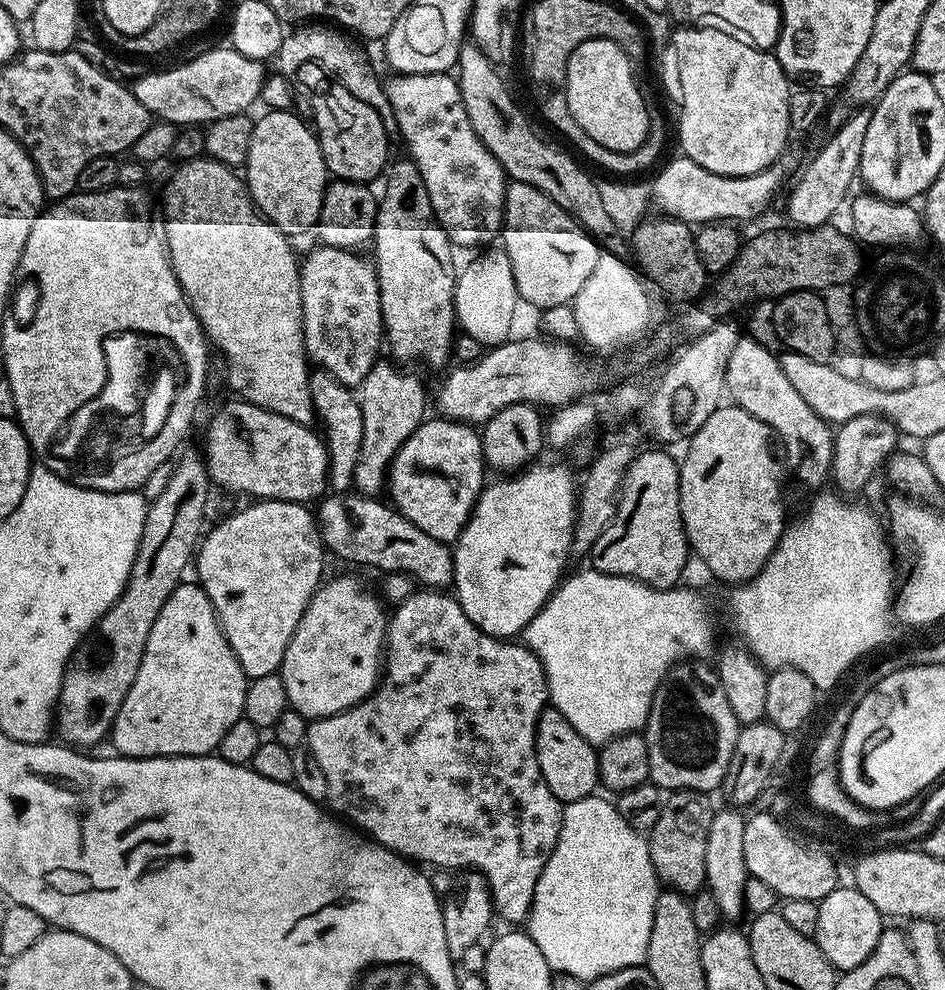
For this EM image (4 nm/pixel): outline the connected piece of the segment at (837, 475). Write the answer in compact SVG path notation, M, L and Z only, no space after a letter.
M860 414L858 418L850 418L845 424L839 425L832 438L830 480L835 491L848 498L859 497L856 495L871 482L872 475L879 473L889 456L897 451L896 439L898 433L895 426L878 414Z

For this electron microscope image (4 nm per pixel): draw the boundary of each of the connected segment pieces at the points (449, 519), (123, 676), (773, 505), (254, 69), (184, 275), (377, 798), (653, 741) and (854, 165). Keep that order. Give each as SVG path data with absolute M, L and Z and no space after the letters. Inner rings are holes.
M443 418L425 419L423 424L402 442L398 454L388 467L387 495L396 511L402 513L418 530L426 530L430 538L438 538L438 542L452 546L468 525L468 519L476 505L476 500L486 483L486 465L484 463L484 442L481 433L471 424L462 424L459 420Z
M199 451L188 452L175 461L170 476L170 482L158 498L154 498L148 505L146 526L142 526L142 538L138 542L138 554L134 558L134 566L130 570L128 585L123 594L106 610L106 614L99 620L95 628L85 636L84 641L77 646L72 659L68 661L68 668L62 678L60 697L56 700L54 713L54 732L65 745L75 746L80 750L88 750L91 744L107 737L112 730L112 723L138 674L138 666L142 662L142 654L146 650L146 638L150 638L150 630L162 610L166 606L166 598L185 579L184 571L189 571L198 545L205 531L204 511L208 508L208 476L205 458Z
M721 406L717 408L714 414L710 414L710 418L706 418L706 422L702 422L702 426L700 429L691 436L688 440L689 453L686 454L686 458L684 461L679 463L680 466L680 513L682 514L682 522L684 523L684 533L686 534L686 538L688 539L688 547L694 553L695 559L696 556L701 560L702 563L705 564L706 567L709 568L710 571L713 572L714 575L717 576L720 580L725 580L728 583L728 586L735 586L737 584L745 584L747 580L752 580L759 574L762 570L762 566L766 566L766 562L770 558L770 554L776 548L776 543L780 540L780 535L784 533L786 527L786 519L784 520L784 500L780 497L780 484L782 488L782 481L786 476L786 468L782 463L782 452L778 447L777 437L774 435L773 430L770 426L766 426L766 422L762 422L758 418L754 418L750 414L746 414L746 410L742 410L741 408L737 408L735 406Z
M224 46L224 48L212 48L209 52L178 65L177 68L168 68L165 72L148 72L145 76L138 77L136 84L131 85L131 89L138 102L142 102L142 106L146 106L146 110L161 121L173 126L207 126L218 118L247 113L248 107L259 101L266 75L264 68L265 65L261 61L246 58L246 54L238 54L238 50Z
M197 158L195 160L185 160L183 162L177 163L175 165L177 168L173 170L172 177L168 180L168 185L164 188L164 228L162 224L162 232L166 237L166 247L168 250L168 257L170 258L170 262L172 263L172 269L174 270L174 274L178 278L178 282L180 283L180 289L184 291L184 297L188 300L188 305L192 307L194 310L194 314L198 319L200 319L200 326L204 330L205 337L211 345L213 349L216 348L220 351L220 356L224 359L224 376L228 379L228 384L233 388L234 391L237 392L235 394L241 401L246 403L253 404L256 407L262 407L266 411L273 412L274 414L285 415L286 418L293 419L294 422L302 423L304 425L311 425L313 421L317 419L317 410L315 408L315 404L311 398L311 382L309 380L310 377L310 361L304 351L304 323L302 322L302 294L300 293L300 266L298 263L298 256L295 256L292 253L292 244L293 241L289 239L289 237L285 236L282 230L278 230L273 226L271 222L264 219L260 214L260 209L256 207L255 204L252 203L252 196L248 193L248 185L242 179L241 173L239 171L227 168L225 164L222 162L218 162L217 160L213 160L211 158Z
M417 590L410 598L406 598L406 602L395 605L393 612L396 613L391 613L388 621L386 651L382 657L382 675L375 690L362 702L347 708L345 712L325 716L323 720L309 723L306 747L314 754L314 758L318 758L318 766L322 766L322 771L326 773L327 803L332 804L331 811L339 814L345 821L353 820L348 822L355 825L365 837L371 838L375 843L381 844L391 852L396 852L399 856L419 862L421 865L430 864L433 869L481 872L492 892L495 915L499 919L501 916L502 919L509 920L512 923L509 925L519 925L516 924L519 920L521 923L528 919L538 878L550 854L556 848L564 817L564 804L553 794L550 786L546 786L546 778L542 778L536 753L538 718L549 703L548 679L542 662L528 649L527 644L491 636L478 630L478 626L474 626L474 622L466 618L455 595L447 591Z
M692 658L687 662L677 662L664 676L664 683L652 699L648 723L642 729L646 742L646 750L650 758L648 778L665 790L683 790L686 792L703 792L712 794L724 783L724 775L730 766L730 758L734 758L734 746L738 742L741 722L734 716L729 699L717 676L717 669L708 662Z
M856 110L848 120L831 133L832 137L816 152L816 157L799 173L800 181L788 196L789 225L801 228L823 228L849 199L848 187L857 183L860 175L862 146L866 143L866 126L870 126L871 111ZM845 199L845 200L844 200Z

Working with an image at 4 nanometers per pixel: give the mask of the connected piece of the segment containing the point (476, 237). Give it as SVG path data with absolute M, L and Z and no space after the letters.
M443 72L426 75L397 73L389 77L382 84L389 107L394 112L398 130L410 150L409 159L414 161L422 173L431 206L436 212L436 220L445 230L448 240L459 249L491 245L495 241L493 239L497 239L503 231L508 179L504 168L474 133L462 102L459 81L451 73Z

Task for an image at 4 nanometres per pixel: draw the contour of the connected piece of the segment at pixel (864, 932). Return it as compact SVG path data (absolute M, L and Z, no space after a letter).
M837 886L818 903L818 930L814 939L824 957L841 973L862 966L862 962L870 958L874 946L878 946L878 938L886 927L885 917L880 915L874 902L870 902L870 898L866 898L866 894L862 894L855 886Z

